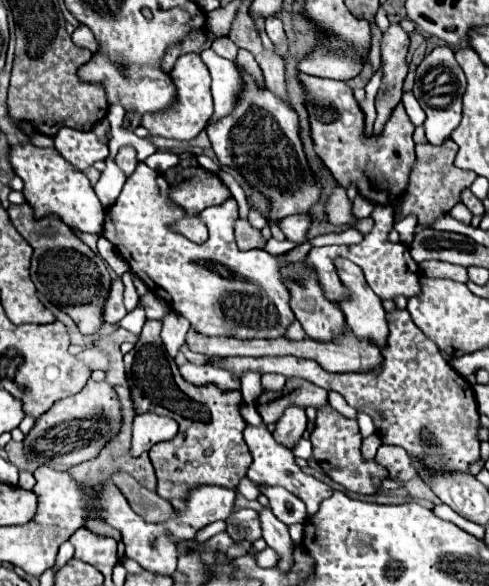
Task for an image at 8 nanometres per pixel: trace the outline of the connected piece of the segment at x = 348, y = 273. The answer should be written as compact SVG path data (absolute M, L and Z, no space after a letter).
M336 258L336 260L334 260L334 266L336 266L336 272L338 272L338 278L342 280L342 284L344 284L346 290L348 290L348 294L338 302L340 310L342 310L344 316L346 316L348 328L350 328L358 338L368 338L368 340L372 340L374 344L378 344L380 348L384 348L386 338L388 338L388 322L386 322L386 310L382 308L380 298L378 298L378 296L372 292L372 288L366 284L362 270L360 270L354 262L348 262L348 260L344 260L344 258Z

